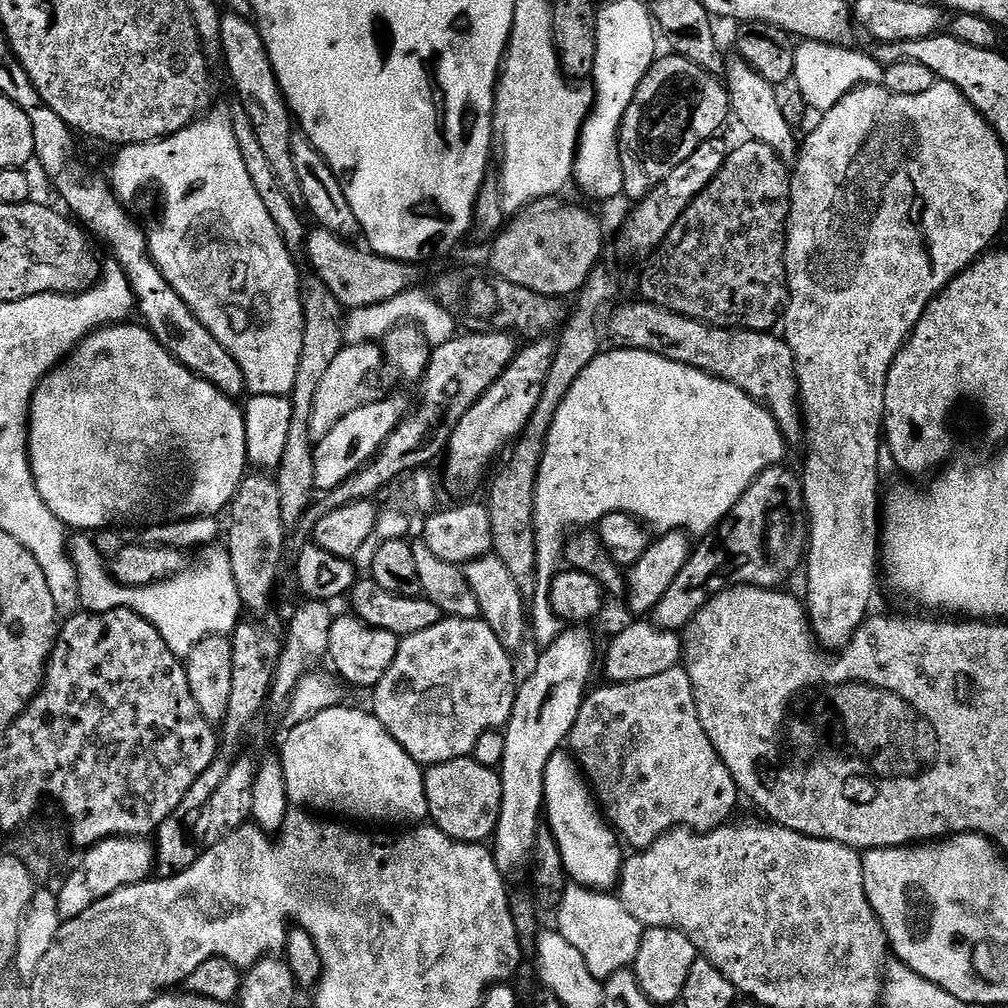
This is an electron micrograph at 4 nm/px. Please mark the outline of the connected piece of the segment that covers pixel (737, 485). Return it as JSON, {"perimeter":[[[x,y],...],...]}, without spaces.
{"perimeter":[[[616,348],[615,350],[601,351],[599,356],[578,374],[578,382],[570,386],[570,394],[562,402],[558,414],[554,418],[548,438],[544,442],[544,457],[540,462],[540,469],[536,478],[536,497],[534,498],[534,530],[536,531],[536,593],[530,598],[530,636],[537,640],[540,646],[547,646],[554,642],[554,638],[562,631],[562,622],[552,613],[552,607],[548,601],[548,586],[556,577],[558,565],[564,554],[564,545],[573,530],[584,530],[589,526],[599,525],[606,514],[625,512],[636,517],[649,529],[657,533],[687,532],[689,537],[703,538],[709,532],[715,532],[716,528],[734,510],[734,506],[746,494],[746,490],[767,468],[777,467],[784,456],[786,441],[776,424],[775,418],[768,413],[754,398],[750,398],[738,386],[734,386],[725,380],[719,380],[713,376],[707,376],[702,370],[682,366],[678,362],[670,362],[658,354],[650,354],[642,350],[630,350],[629,348]]]}

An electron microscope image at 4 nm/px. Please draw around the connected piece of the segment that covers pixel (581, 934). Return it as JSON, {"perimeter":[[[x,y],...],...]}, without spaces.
{"perimeter":[[[569,883],[555,916],[554,924],[562,938],[566,938],[582,954],[590,974],[597,980],[603,982],[614,973],[635,965],[638,946],[646,929],[638,922],[638,918],[634,918],[634,914],[630,914],[630,910],[626,910],[626,906],[620,904],[619,895]]]}

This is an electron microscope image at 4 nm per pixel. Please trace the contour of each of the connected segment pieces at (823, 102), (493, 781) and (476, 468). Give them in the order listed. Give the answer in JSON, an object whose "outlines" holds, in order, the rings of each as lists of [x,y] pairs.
{"outlines":[[[[817,40],[801,41],[793,51],[793,81],[803,100],[819,113],[826,113],[838,102],[863,84],[884,83],[885,67],[871,53],[858,52],[855,48],[818,43]]],[[[463,756],[450,762],[431,765],[424,773],[424,789],[431,823],[455,840],[479,844],[495,837],[502,810],[502,782],[497,769],[487,768]]],[[[541,338],[525,343],[517,351],[516,356],[510,362],[510,366],[506,366],[504,373],[494,382],[494,386],[490,386],[490,390],[486,390],[486,394],[482,394],[482,398],[478,398],[478,402],[474,402],[474,406],[470,406],[470,410],[466,410],[462,422],[458,422],[458,426],[454,426],[452,436],[448,439],[446,455],[442,460],[442,465],[444,464],[442,484],[443,487],[444,484],[448,487],[450,495],[460,496],[456,498],[471,497],[468,495],[483,482],[484,475],[486,475],[485,480],[489,475],[488,467],[491,466],[492,459],[508,443],[509,447],[513,441],[523,436],[528,420],[534,414],[534,410],[538,410],[538,398],[542,398],[542,386],[546,386],[546,374],[550,374],[550,364],[554,362],[556,343],[557,341],[552,338]]]]}

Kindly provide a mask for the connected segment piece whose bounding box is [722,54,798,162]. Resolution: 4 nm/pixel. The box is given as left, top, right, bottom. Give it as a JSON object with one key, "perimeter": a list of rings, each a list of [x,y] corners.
{"perimeter":[[[738,54],[726,60],[722,83],[728,90],[731,115],[749,132],[747,135],[760,144],[770,146],[770,150],[778,153],[781,160],[795,161],[798,156],[798,136],[796,140],[791,122],[784,117],[784,108],[776,93],[779,92],[777,85],[766,82],[766,78],[762,78],[762,74],[758,74],[758,70]]]}

